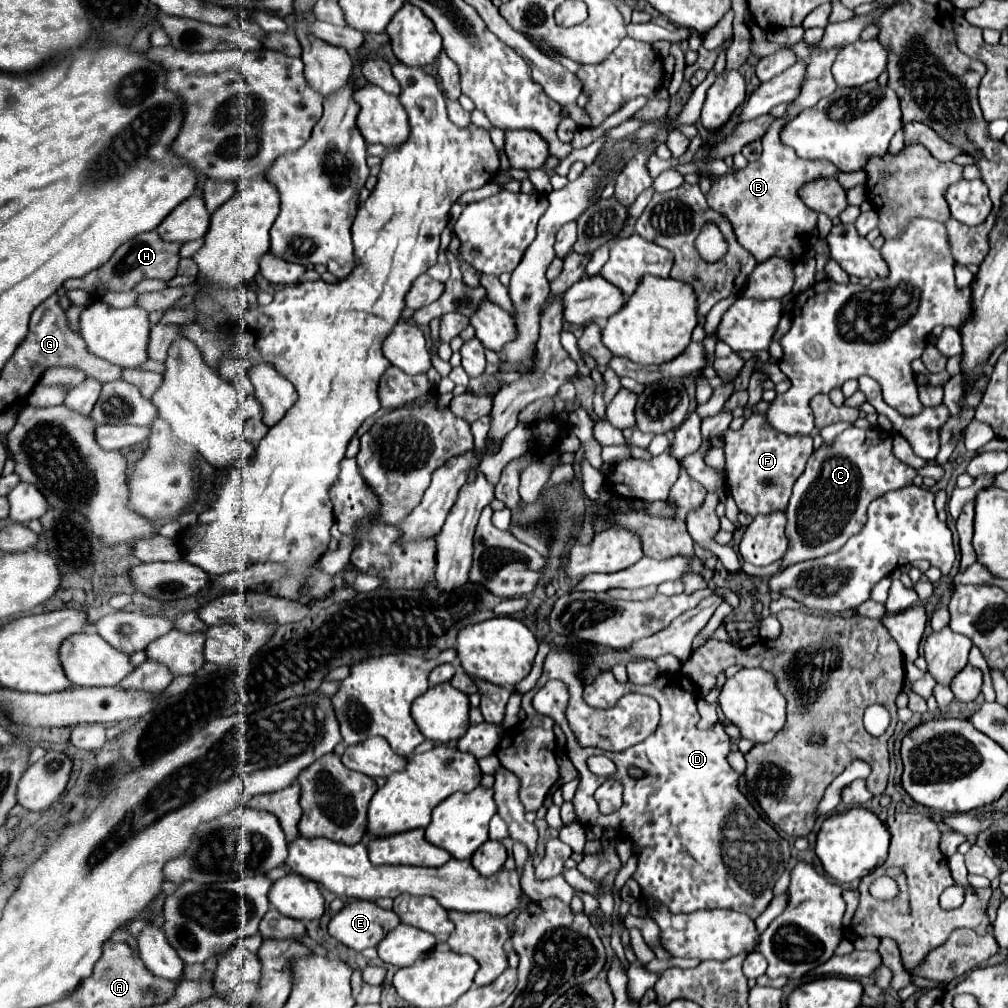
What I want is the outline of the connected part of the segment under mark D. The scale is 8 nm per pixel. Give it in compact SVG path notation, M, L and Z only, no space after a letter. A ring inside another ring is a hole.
M606 671L594 683L588 683L584 687L584 701L592 707L606 709L606 707L612 707L618 697L622 697L624 693L630 693L630 691L640 691L640 693L654 697L660 703L662 719L658 723L656 733L652 733L640 745L634 745L632 749L626 749L620 753L608 753L608 751L602 751L596 747L576 745L576 737L574 737L574 733L570 733L568 721L564 719L566 705L568 705L568 689L564 687L562 681L548 681L534 695L534 709L538 713L554 719L554 723L558 723L568 737L566 753L580 773L580 785L578 785L578 791L574 795L574 809L576 809L580 823L586 827L600 825L604 829L616 829L618 833L624 833L626 837L630 837L634 841L634 851L636 849L640 851L638 871L632 875L632 879L638 881L638 885L646 897L652 897L656 903L666 905L672 913L686 913L686 911L692 913L698 909L722 907L722 909L732 909L732 911L744 913L750 919L756 919L772 901L776 879L784 873L784 869L790 863L790 845L784 837L778 835L778 831L772 825L768 825L760 817L760 813L750 805L750 801L738 791L738 777L740 775L734 773L730 769L730 765L726 763L726 755L730 753L730 747L728 747L730 739L724 733L724 725L718 721L712 731L700 731L696 727L700 721L700 713L696 709L696 693L698 691L696 691L694 681L690 681L682 673L664 673L652 685L634 685L630 681L626 685L620 685L614 679L614 675L610 671ZM592 755L610 757L616 765L616 773L612 777L624 785L624 805L610 815L600 813L598 805L594 801L594 791L608 777L598 777L588 769L586 761ZM630 765L644 769L648 775L644 779L638 779L638 781L632 779L628 775ZM724 853L742 853L742 855L748 853L746 855L748 861L740 861L736 867L734 861L730 865L730 859L726 859Z

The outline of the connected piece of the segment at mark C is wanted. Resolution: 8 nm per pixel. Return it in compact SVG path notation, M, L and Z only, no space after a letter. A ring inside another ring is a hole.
M846 429L830 445L822 443L808 459L806 471L798 477L788 503L788 551L782 567L822 557L840 549L866 523L868 505L894 489L912 485L916 469L892 455L892 435L884 429Z

